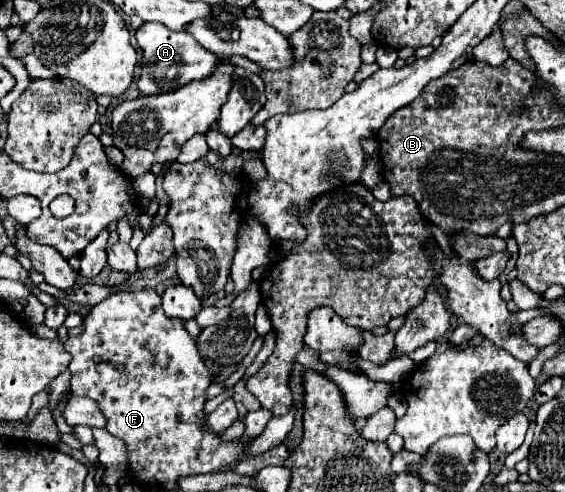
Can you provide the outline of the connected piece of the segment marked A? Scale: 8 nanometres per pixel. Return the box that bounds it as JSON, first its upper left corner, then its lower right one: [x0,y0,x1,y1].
[137,23,219,95]

